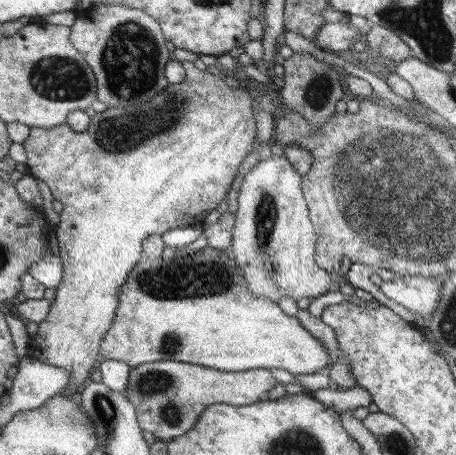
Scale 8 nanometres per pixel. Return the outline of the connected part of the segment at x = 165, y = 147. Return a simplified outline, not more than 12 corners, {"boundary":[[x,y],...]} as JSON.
{"boundary":[[189,61],[75,133],[33,127],[63,210],[27,355],[83,384],[144,239],[201,225],[251,96]]}

